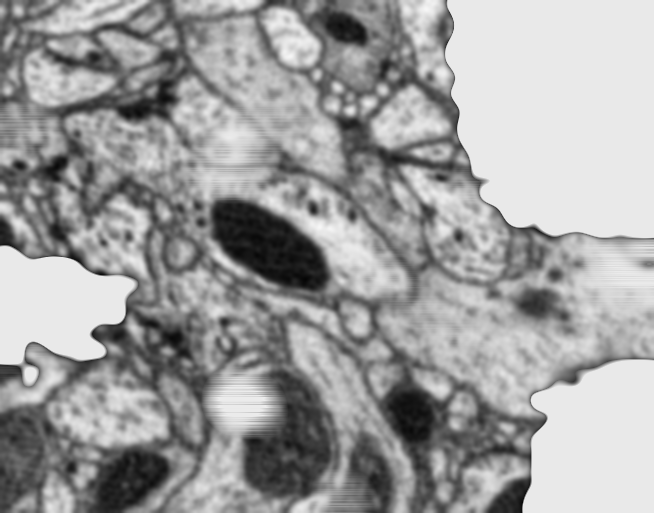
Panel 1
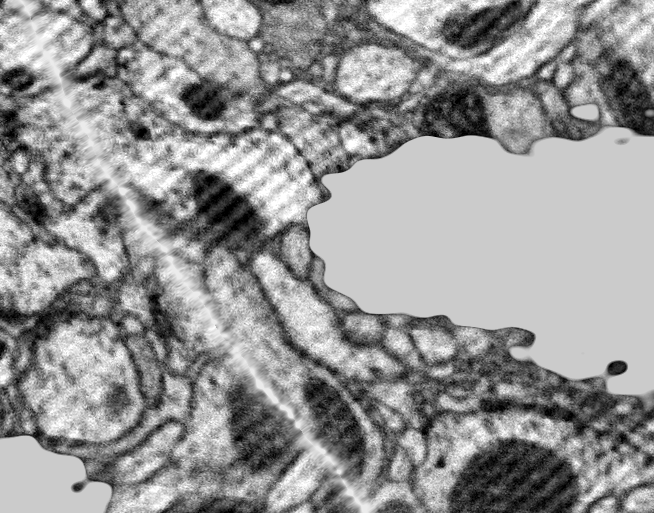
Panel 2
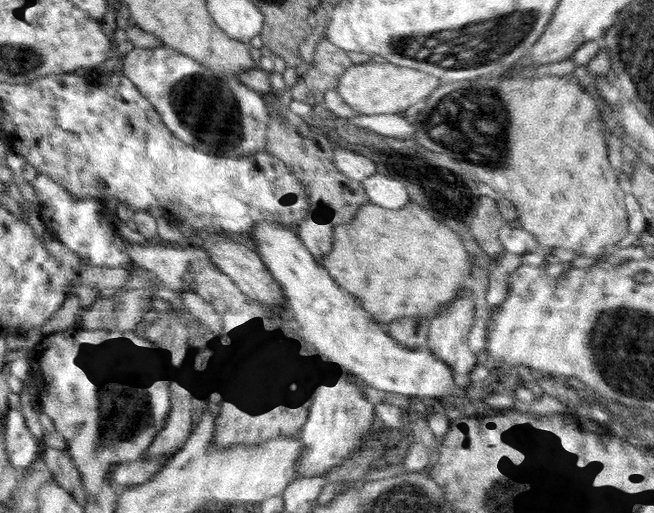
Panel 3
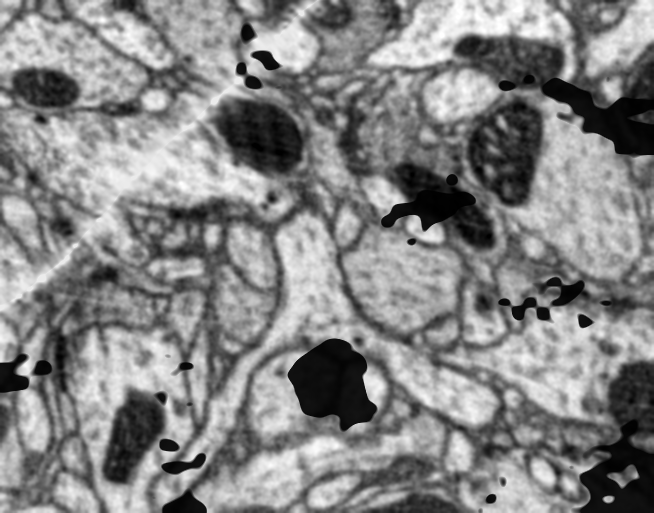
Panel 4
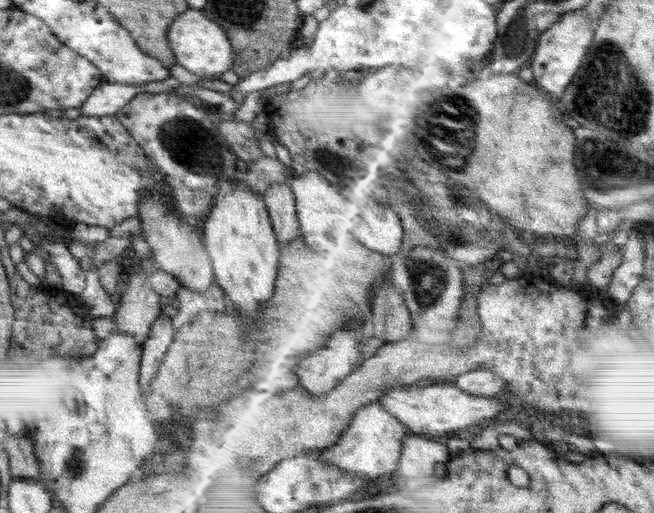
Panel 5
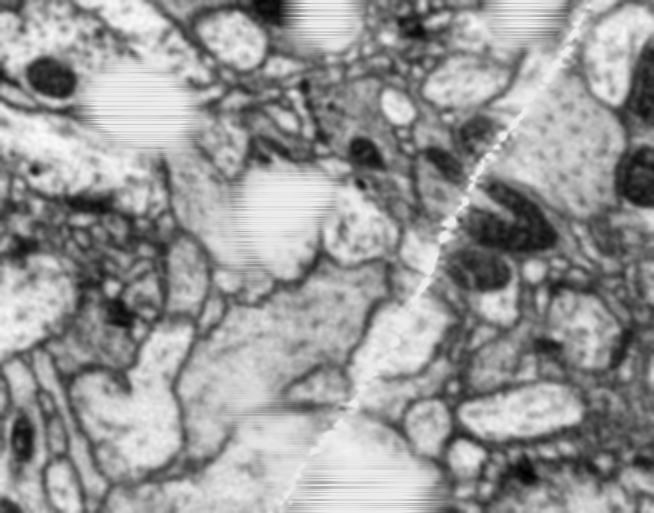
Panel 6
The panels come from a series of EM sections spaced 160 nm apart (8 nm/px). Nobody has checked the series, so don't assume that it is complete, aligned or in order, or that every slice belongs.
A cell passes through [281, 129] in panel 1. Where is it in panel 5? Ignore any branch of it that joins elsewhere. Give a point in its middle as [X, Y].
[144, 1]

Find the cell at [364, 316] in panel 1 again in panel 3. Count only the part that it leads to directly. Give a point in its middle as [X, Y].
[316, 233]

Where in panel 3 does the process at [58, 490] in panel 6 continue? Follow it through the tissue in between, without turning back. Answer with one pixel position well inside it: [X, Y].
[58, 511]

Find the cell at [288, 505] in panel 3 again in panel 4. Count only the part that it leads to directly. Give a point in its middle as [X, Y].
[332, 491]

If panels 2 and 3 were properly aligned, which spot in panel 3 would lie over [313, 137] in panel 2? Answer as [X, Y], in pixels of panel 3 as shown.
[317, 155]

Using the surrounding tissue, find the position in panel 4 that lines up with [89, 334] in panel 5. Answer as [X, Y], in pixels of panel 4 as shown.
[141, 310]

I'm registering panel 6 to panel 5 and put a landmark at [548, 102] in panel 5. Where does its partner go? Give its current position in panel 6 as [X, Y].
[599, 108]

